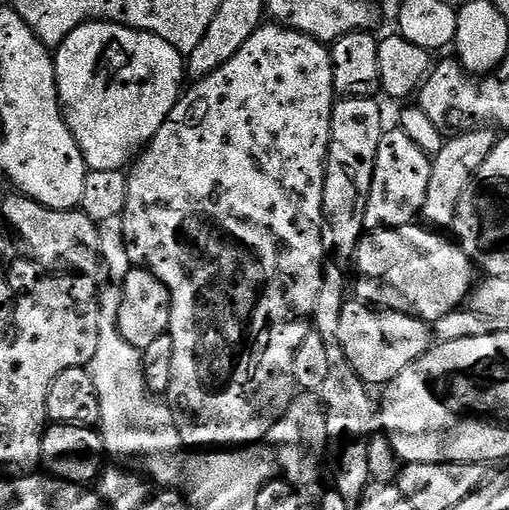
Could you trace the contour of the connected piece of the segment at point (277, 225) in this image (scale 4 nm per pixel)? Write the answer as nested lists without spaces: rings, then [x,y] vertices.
[[[263,23],[252,35],[252,39],[248,39],[248,43],[244,43],[244,47],[240,47],[240,51],[236,51],[236,55],[232,55],[232,59],[228,59],[228,63],[224,63],[207,77],[197,78],[193,84],[191,89],[189,86],[178,98],[176,107],[172,107],[168,119],[164,119],[160,131],[156,131],[154,138],[144,146],[140,156],[133,162],[128,173],[128,203],[124,207],[121,219],[124,223],[124,243],[128,247],[128,259],[131,266],[152,271],[152,275],[156,275],[156,279],[160,279],[160,283],[164,283],[164,287],[168,287],[170,306],[172,307],[169,331],[172,339],[172,383],[168,383],[168,391],[164,395],[164,400],[172,411],[174,422],[180,431],[180,439],[183,445],[194,451],[225,451],[231,447],[245,447],[265,442],[268,431],[272,431],[272,427],[276,427],[276,423],[285,415],[291,403],[296,400],[296,386],[294,384],[296,351],[300,351],[300,343],[304,343],[304,339],[312,332],[310,320],[316,311],[316,299],[320,299],[322,272],[325,271],[328,264],[328,241],[324,236],[326,219],[324,215],[324,175],[326,174],[326,156],[332,135],[332,111],[334,110],[336,94],[329,48],[314,37],[304,35],[300,31],[285,29],[282,25],[273,23]]]

